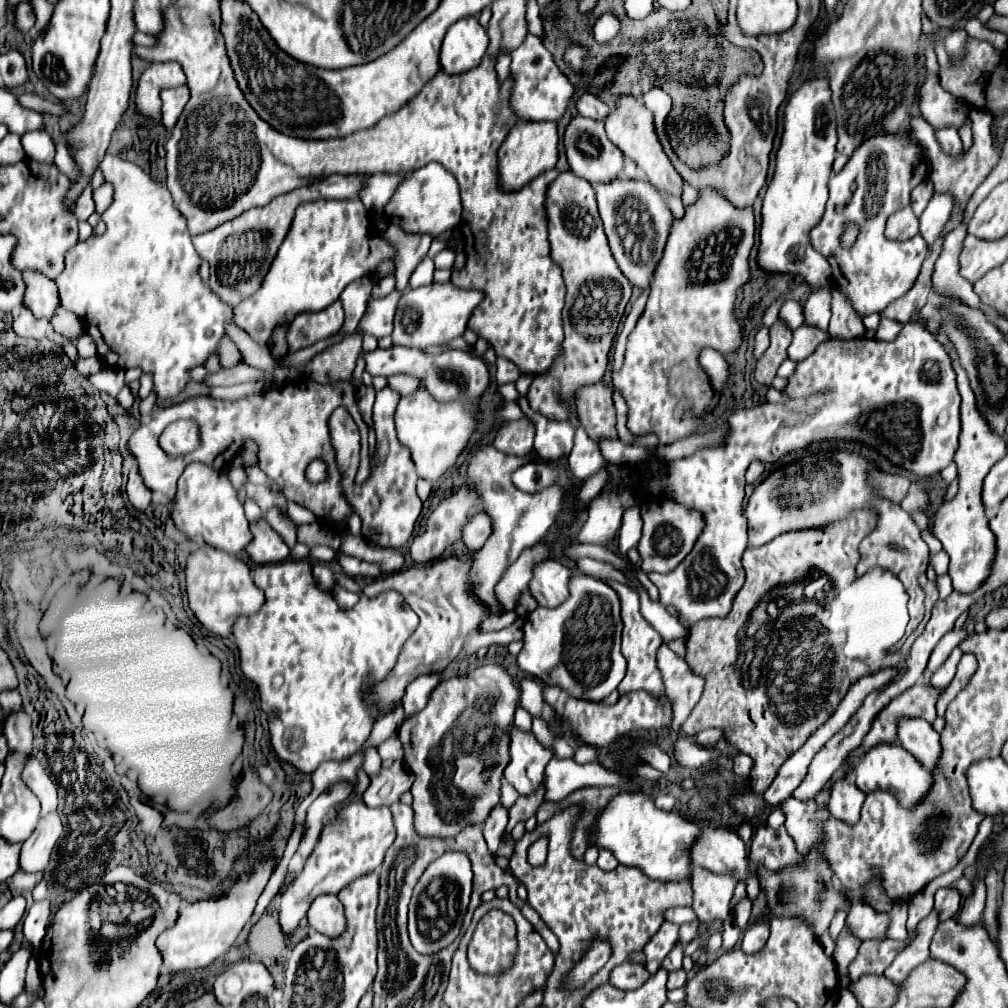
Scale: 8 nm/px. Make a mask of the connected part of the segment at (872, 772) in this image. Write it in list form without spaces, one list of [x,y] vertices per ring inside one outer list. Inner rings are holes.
[[[880,744],[868,750],[862,760],[856,766],[856,786],[864,792],[870,794],[874,790],[886,790],[896,796],[900,806],[910,808],[918,806],[918,802],[924,800],[926,794],[930,794],[932,786],[932,776],[924,770],[924,766],[902,746],[896,744]]]

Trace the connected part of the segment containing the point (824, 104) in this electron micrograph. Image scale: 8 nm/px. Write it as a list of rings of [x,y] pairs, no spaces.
[[[828,78],[804,82],[788,100],[784,112],[784,134],[776,152],[774,178],[768,184],[762,206],[762,230],[758,264],[768,274],[798,274],[812,286],[830,284],[830,264],[810,246],[810,226],[814,226],[828,202],[828,180],[836,154],[836,122]]]

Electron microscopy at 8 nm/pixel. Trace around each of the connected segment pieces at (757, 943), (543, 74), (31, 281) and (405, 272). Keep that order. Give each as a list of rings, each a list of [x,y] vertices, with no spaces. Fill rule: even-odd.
[[[752,924],[746,932],[744,932],[744,938],[742,938],[742,950],[746,954],[756,954],[764,948],[764,944],[768,942],[768,926],[766,924]]]
[[[528,34],[524,44],[512,52],[512,64],[510,72],[516,78],[510,104],[516,110],[520,120],[560,120],[568,106],[574,102],[576,86],[558,70],[558,66],[552,60],[552,54],[544,48],[544,44]]]
[[[24,272],[24,282],[26,282],[24,306],[30,308],[36,318],[50,320],[56,308],[60,306],[56,282],[38,272]]]
[[[384,214],[376,218],[376,226],[382,236],[386,236],[396,246],[396,290],[404,292],[410,274],[414,272],[418,262],[424,260],[434,238],[430,234],[406,234],[400,226],[388,222]]]

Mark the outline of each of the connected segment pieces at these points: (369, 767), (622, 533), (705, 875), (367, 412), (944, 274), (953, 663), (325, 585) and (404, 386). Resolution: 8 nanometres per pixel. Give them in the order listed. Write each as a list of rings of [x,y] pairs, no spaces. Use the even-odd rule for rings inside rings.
[[[370,746],[368,750],[366,750],[366,754],[364,754],[364,764],[362,764],[362,768],[366,770],[366,774],[368,776],[372,776],[372,774],[376,774],[378,770],[380,770],[380,754],[378,754],[378,748],[376,746]]]
[[[630,506],[623,514],[621,526],[618,532],[618,548],[622,554],[626,554],[630,548],[636,547],[641,538],[642,518],[640,518],[640,506]]]
[[[694,867],[692,870],[692,888],[694,888],[694,910],[698,918],[714,920],[726,918],[730,914],[728,904],[736,888],[736,880],[730,874],[710,874],[710,870]]]
[[[368,386],[364,389],[364,392],[358,399],[358,407],[364,421],[373,427],[372,408],[375,402],[376,391],[373,386]]]
[[[962,224],[946,236],[944,250],[936,260],[936,270],[934,270],[934,276],[932,276],[932,284],[934,284],[938,294],[948,296],[948,298],[960,298],[964,304],[984,310],[988,314],[988,318],[994,320],[998,314],[992,308],[988,308],[980,302],[972,284],[966,282],[966,278],[962,278],[960,272],[958,272],[960,270],[958,256],[962,252],[962,242],[964,242],[966,234],[968,234],[966,224]]]
[[[954,648],[954,650],[950,652],[948,660],[934,672],[934,676],[932,676],[932,686],[934,686],[934,688],[946,688],[946,686],[952,682],[960,658],[962,658],[960,648]]]
[[[316,564],[314,566],[314,578],[316,578],[320,590],[332,590],[334,588],[334,572],[330,566]]]
[[[394,374],[394,376],[388,376],[386,380],[390,386],[400,388],[400,396],[408,396],[420,388],[420,378],[410,376],[410,374]]]

